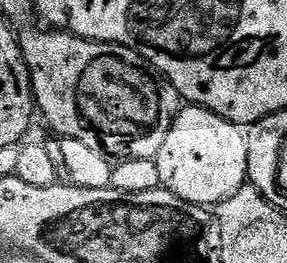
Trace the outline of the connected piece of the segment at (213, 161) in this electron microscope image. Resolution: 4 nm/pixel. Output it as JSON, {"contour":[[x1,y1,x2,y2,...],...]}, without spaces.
{"contour":[[188,104,181,109,155,160,163,189,205,208,219,206,248,180,245,131,201,106]]}

